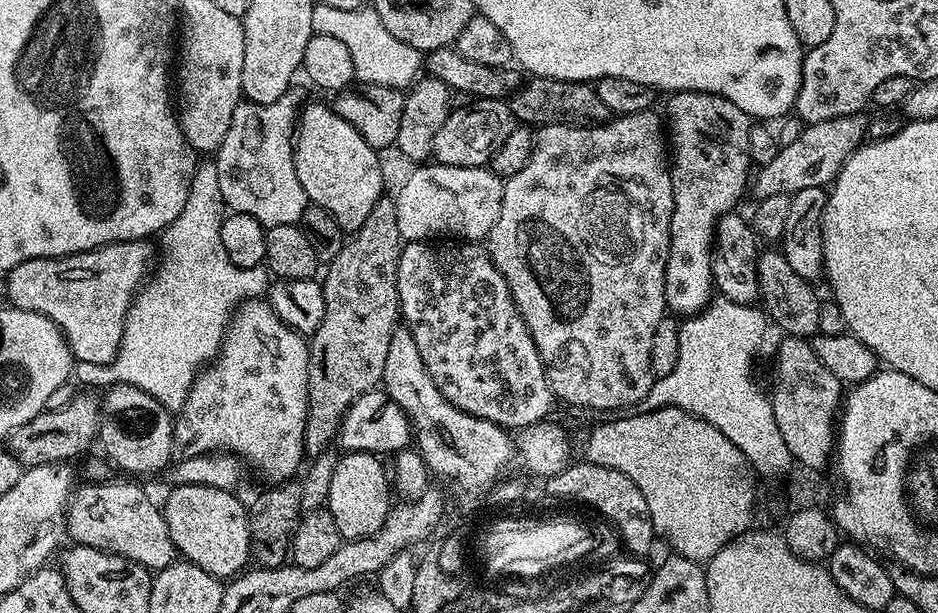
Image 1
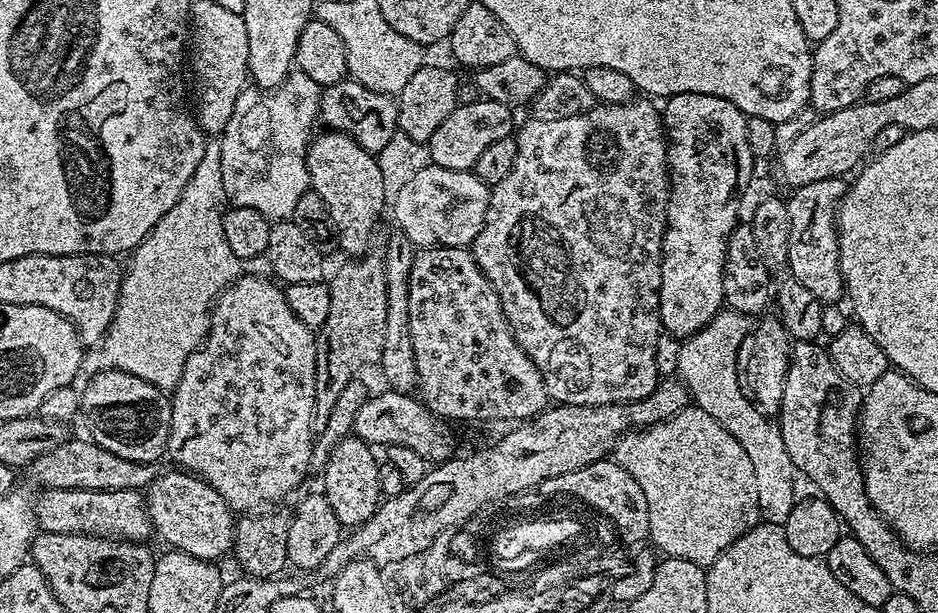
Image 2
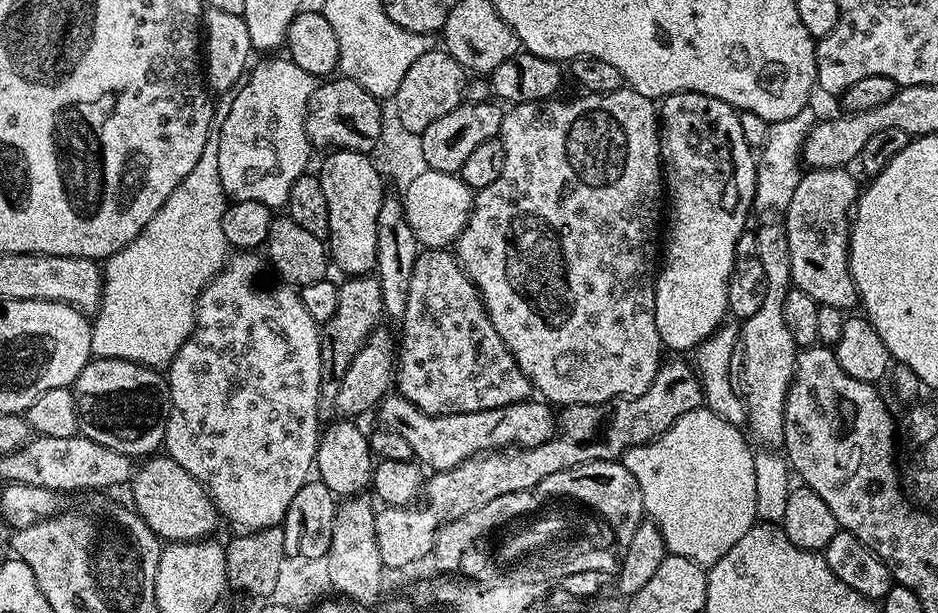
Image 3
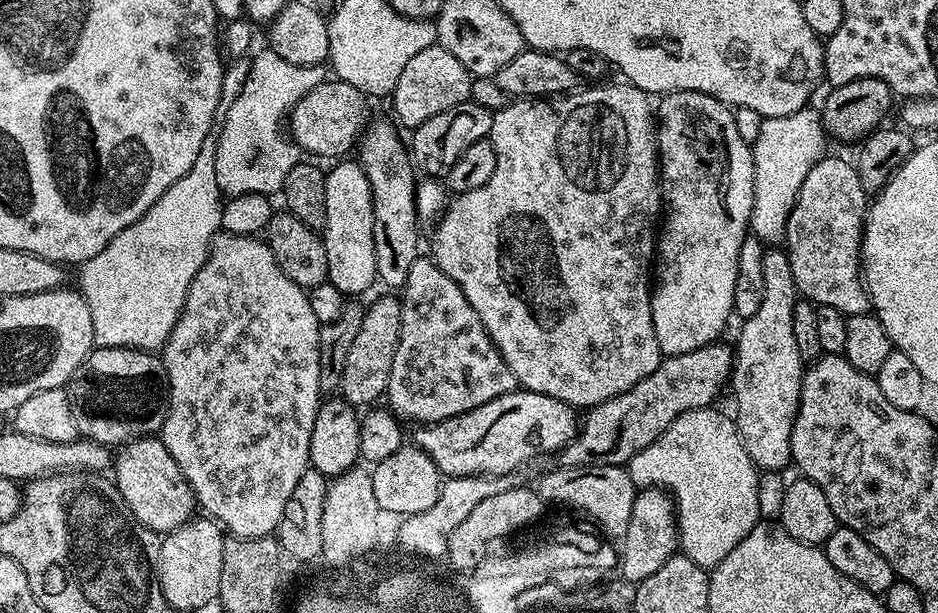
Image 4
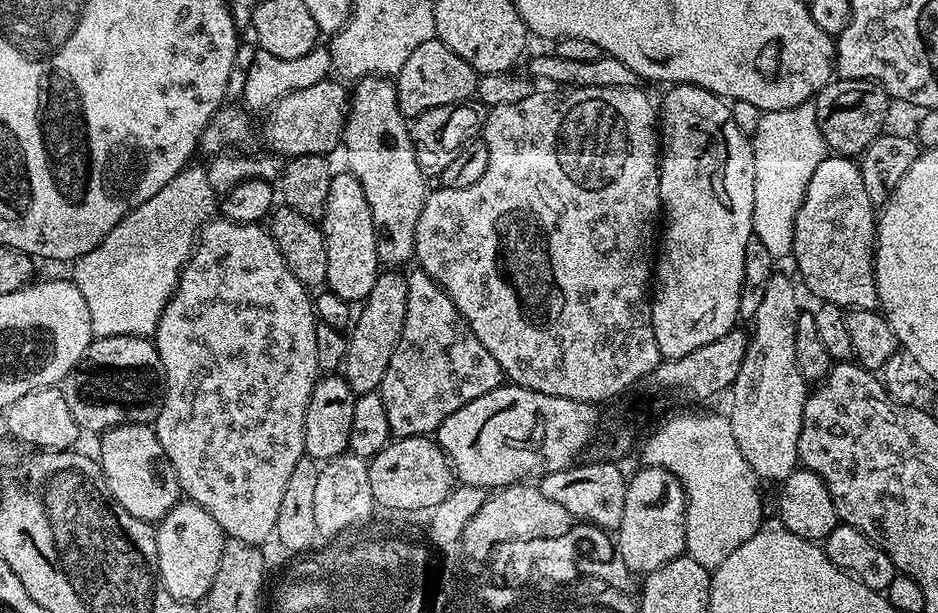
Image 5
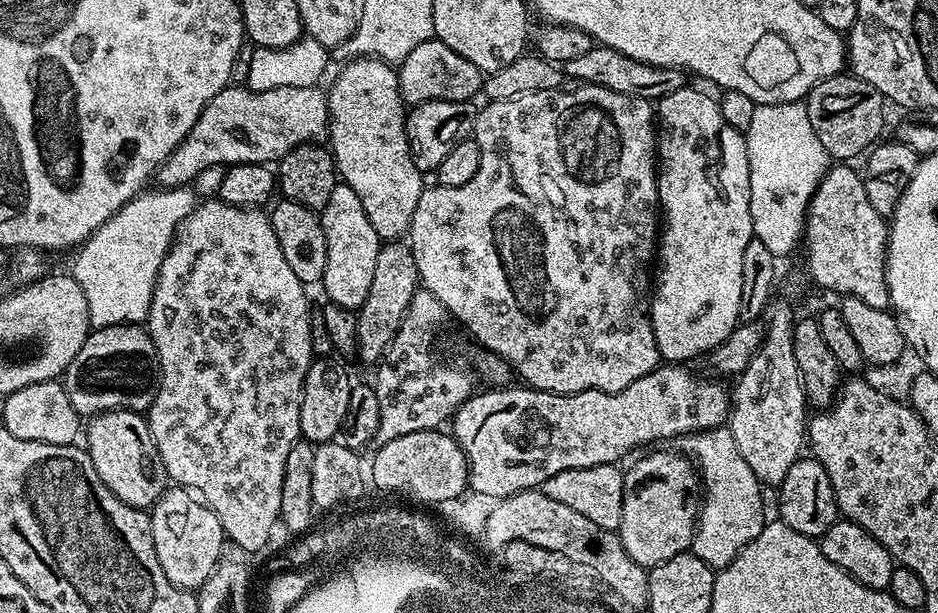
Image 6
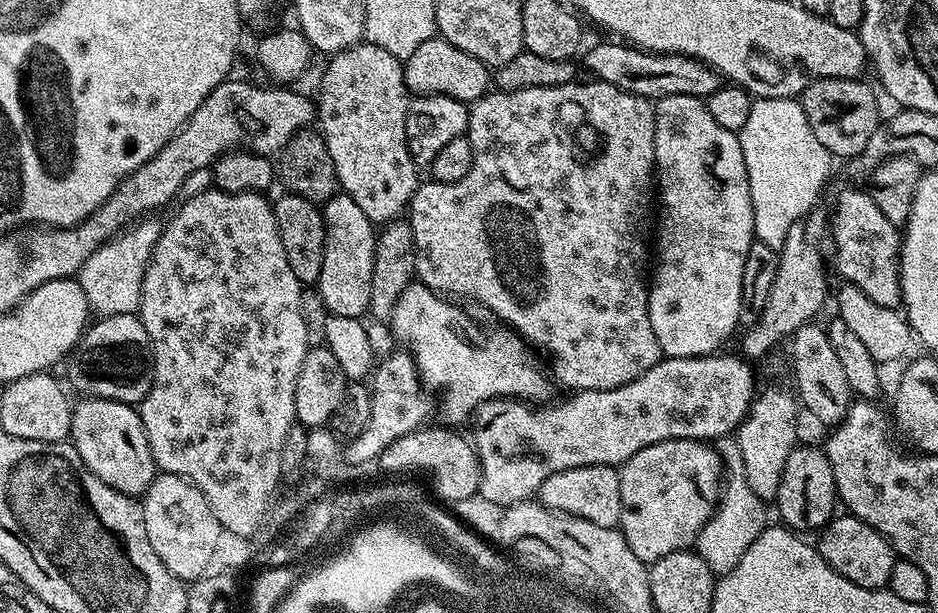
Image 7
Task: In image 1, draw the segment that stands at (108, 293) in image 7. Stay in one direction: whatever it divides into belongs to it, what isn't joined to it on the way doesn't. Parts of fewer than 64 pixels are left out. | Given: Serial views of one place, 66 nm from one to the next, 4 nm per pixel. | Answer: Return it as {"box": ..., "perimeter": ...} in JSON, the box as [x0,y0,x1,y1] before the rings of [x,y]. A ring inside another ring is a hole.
{"box":[78,162,270,410],"perimeter":[[[214,162],[201,163],[192,179],[182,214],[178,214],[178,218],[174,218],[174,222],[170,222],[170,226],[159,233],[159,263],[155,265],[150,279],[132,299],[118,354],[111,364],[80,364],[78,376],[80,372],[86,383],[138,386],[138,390],[146,390],[150,398],[156,398],[169,410],[182,407],[196,377],[205,365],[220,355],[220,349],[224,347],[224,333],[228,331],[234,310],[247,301],[263,297],[270,288],[270,272],[267,267],[239,268],[230,262],[230,254],[226,254],[226,246],[222,246],[222,222],[225,215],[221,183],[218,182],[218,166]]]}

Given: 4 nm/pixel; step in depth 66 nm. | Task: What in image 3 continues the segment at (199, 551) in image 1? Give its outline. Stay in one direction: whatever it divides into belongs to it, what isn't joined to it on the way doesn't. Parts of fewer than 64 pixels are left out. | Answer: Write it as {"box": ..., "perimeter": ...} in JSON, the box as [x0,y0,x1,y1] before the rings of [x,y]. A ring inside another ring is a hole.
{"box":[130,454,218,542],"perimeter":[[[153,454],[141,464],[130,481],[131,503],[136,515],[144,519],[154,535],[164,542],[199,542],[212,534],[218,513],[208,497],[208,489],[201,486],[198,478],[186,474],[186,470],[166,454]]]}

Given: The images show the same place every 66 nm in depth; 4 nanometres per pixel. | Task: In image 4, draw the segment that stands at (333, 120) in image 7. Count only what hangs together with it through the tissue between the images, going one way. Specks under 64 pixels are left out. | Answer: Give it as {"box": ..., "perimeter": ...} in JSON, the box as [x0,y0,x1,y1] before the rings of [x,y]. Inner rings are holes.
{"box":[358,119,421,289],"perimeter":[[[373,119],[365,127],[358,141],[358,162],[364,167],[366,178],[370,178],[370,190],[374,202],[374,258],[376,259],[376,275],[379,283],[385,284],[385,289],[403,289],[406,278],[410,274],[410,266],[414,266],[420,248],[421,221],[416,214],[417,173],[410,159],[409,149],[400,141],[400,136],[384,120]]]}

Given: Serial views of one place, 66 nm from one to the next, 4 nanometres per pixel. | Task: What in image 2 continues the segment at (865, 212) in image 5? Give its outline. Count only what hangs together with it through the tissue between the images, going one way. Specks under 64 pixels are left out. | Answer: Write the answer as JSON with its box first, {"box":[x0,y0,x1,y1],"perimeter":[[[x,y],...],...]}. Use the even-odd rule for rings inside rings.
{"box":[786,178,845,305],"perimeter":[[[826,178],[822,182],[810,182],[810,186],[795,189],[792,197],[786,200],[790,218],[787,271],[823,305],[837,303],[845,295],[836,233],[836,213],[845,191],[843,179]]]}

